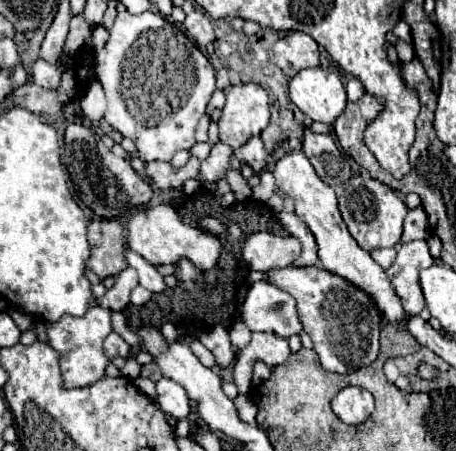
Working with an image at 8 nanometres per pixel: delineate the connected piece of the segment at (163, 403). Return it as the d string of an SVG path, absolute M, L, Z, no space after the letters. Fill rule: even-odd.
M162 377L156 383L156 391L158 391L158 405L164 413L168 413L176 421L180 421L182 417L188 417L190 405L188 405L188 395L182 385L178 385L172 379Z

